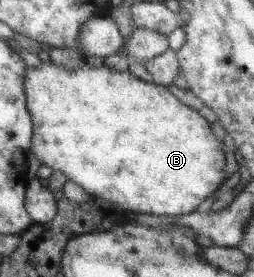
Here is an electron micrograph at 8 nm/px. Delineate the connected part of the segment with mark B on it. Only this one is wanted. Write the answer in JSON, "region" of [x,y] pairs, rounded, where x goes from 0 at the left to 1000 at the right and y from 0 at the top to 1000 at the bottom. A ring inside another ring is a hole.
{"region":[[[161,220],[150,238],[102,242],[91,285],[98,368],[114,422],[122,422],[122,462],[130,466],[114,545],[154,578],[157,592],[201,606],[205,617],[232,614],[260,650],[280,650],[283,661],[327,679],[335,693],[382,708],[398,722],[421,722],[437,736],[457,736],[488,762],[685,783],[799,755],[815,711],[827,715],[843,686],[878,661],[886,643],[878,513],[862,513],[839,491],[823,444],[799,419],[783,415],[768,394],[713,372],[657,314],[567,296],[524,274],[504,253],[472,260],[402,231],[366,238],[335,224],[311,245],[276,253],[205,224]]]}

